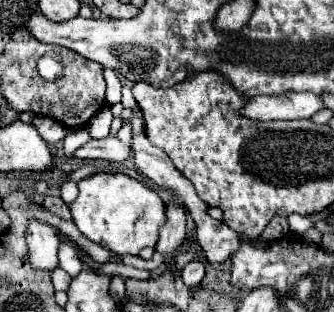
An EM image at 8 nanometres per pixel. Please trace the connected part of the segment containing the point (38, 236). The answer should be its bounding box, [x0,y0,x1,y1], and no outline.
[27,220,59,272]

